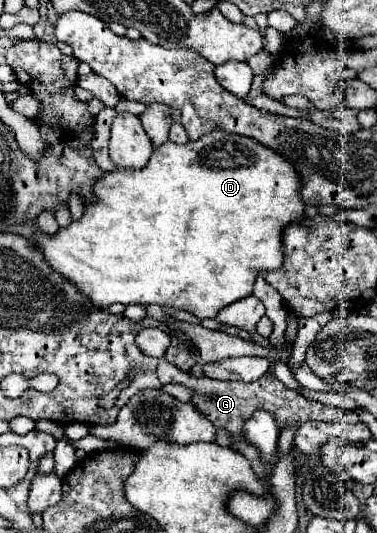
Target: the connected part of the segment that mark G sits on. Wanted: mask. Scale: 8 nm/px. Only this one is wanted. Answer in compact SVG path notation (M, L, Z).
M159 358L159 368L157 368L157 376L161 384L185 384L193 390L191 402L195 404L195 408L205 414L217 428L225 428L231 432L231 436L237 440L241 438L241 428L243 428L243 420L247 420L255 410L265 408L269 412L275 414L277 418L277 426L285 428L293 422L307 422L307 420L323 420L323 422L337 422L341 420L341 416L345 414L339 408L333 406L325 406L321 402L313 402L307 400L305 396L301 396L297 390L287 388L283 382L279 382L271 372L267 376L263 376L257 382L245 384L245 382L219 382L219 380L211 380L211 378L195 378L193 374L181 372L179 368L175 368L173 364L169 364L165 358Z

